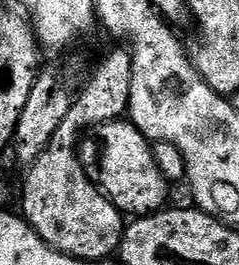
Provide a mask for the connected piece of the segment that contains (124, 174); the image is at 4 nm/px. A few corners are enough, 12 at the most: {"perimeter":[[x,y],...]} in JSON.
{"perimeter":[[127,119],[82,142],[83,165],[124,215],[168,204],[152,142]]}

